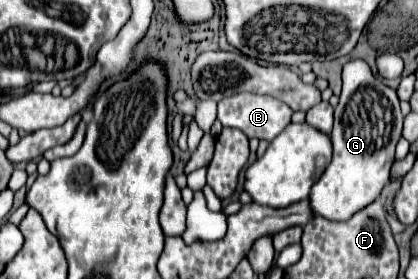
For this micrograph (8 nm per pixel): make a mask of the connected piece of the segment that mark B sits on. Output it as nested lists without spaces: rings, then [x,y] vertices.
[[[235,94],[217,104],[217,120],[223,126],[241,130],[247,138],[271,142],[289,122],[291,108],[269,96]]]

